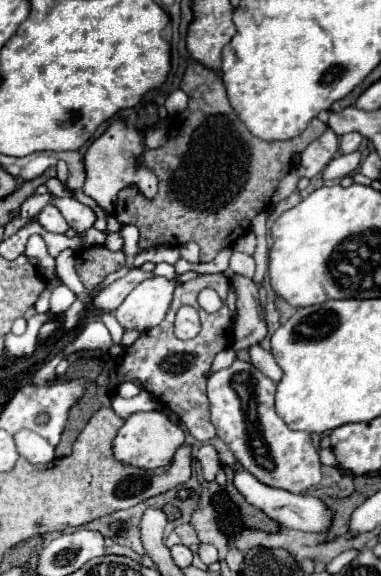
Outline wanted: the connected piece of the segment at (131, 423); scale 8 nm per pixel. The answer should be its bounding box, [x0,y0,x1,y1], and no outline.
[112,411,186,469]

